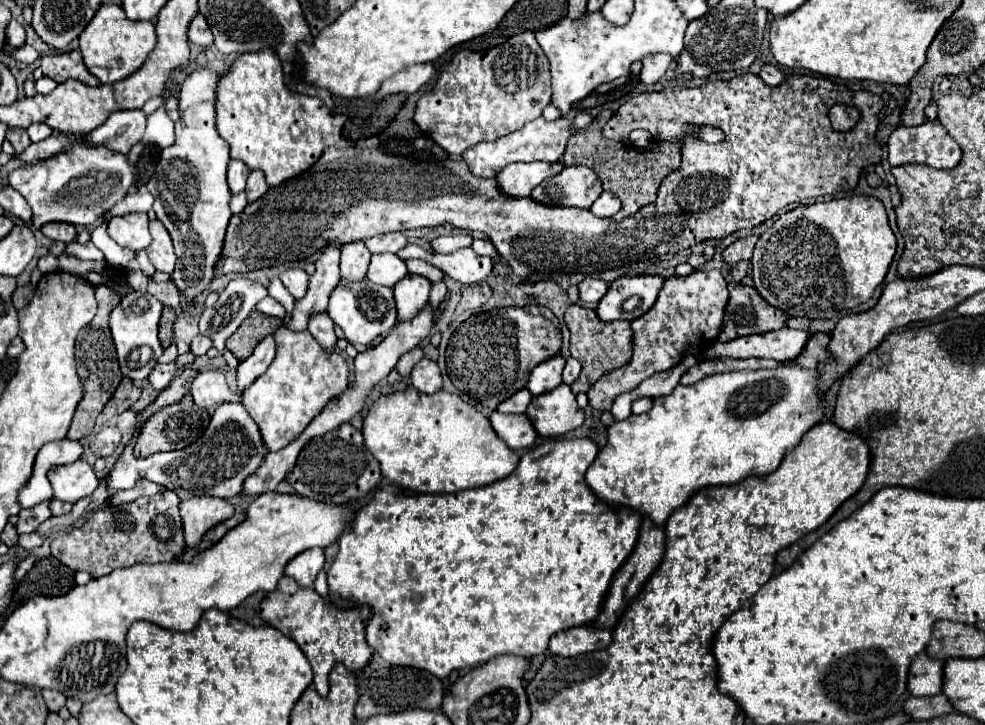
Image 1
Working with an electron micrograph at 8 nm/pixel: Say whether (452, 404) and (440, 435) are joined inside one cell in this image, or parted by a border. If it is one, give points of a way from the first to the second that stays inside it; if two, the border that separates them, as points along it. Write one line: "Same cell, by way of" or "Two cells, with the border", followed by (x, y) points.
Same cell, by way of (452, 421)

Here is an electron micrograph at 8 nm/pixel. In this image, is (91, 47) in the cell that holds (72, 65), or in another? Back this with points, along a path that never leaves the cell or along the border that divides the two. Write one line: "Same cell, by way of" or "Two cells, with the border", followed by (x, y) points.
Two cells, with the border (79, 49), (81, 51), (84, 63), (88, 68), (88, 71), (90, 71), (92, 75), (95, 75), (100, 80), (101, 84)

